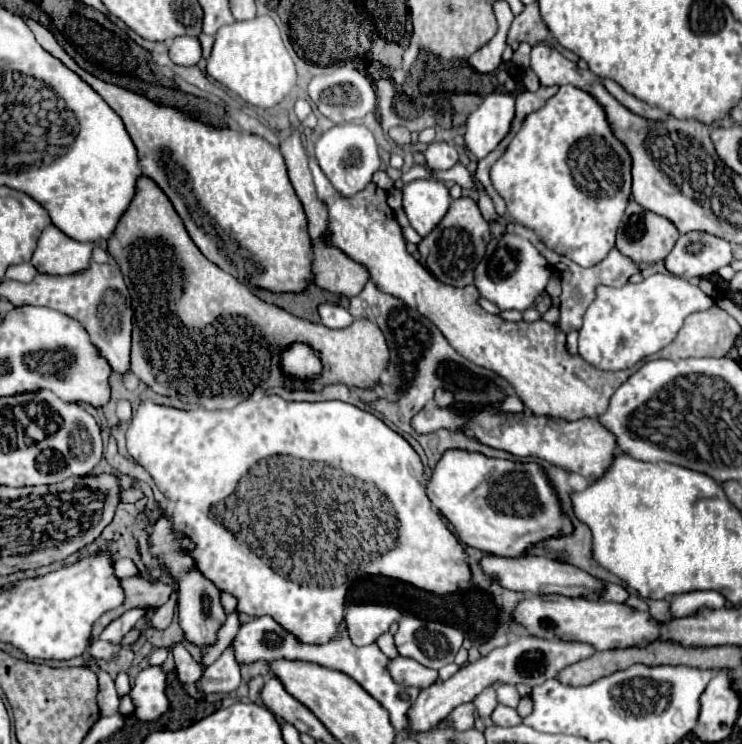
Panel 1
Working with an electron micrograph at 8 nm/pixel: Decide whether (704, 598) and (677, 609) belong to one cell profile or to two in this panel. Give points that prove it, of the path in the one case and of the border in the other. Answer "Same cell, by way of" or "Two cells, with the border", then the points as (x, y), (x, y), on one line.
Same cell, by way of (691, 603)

